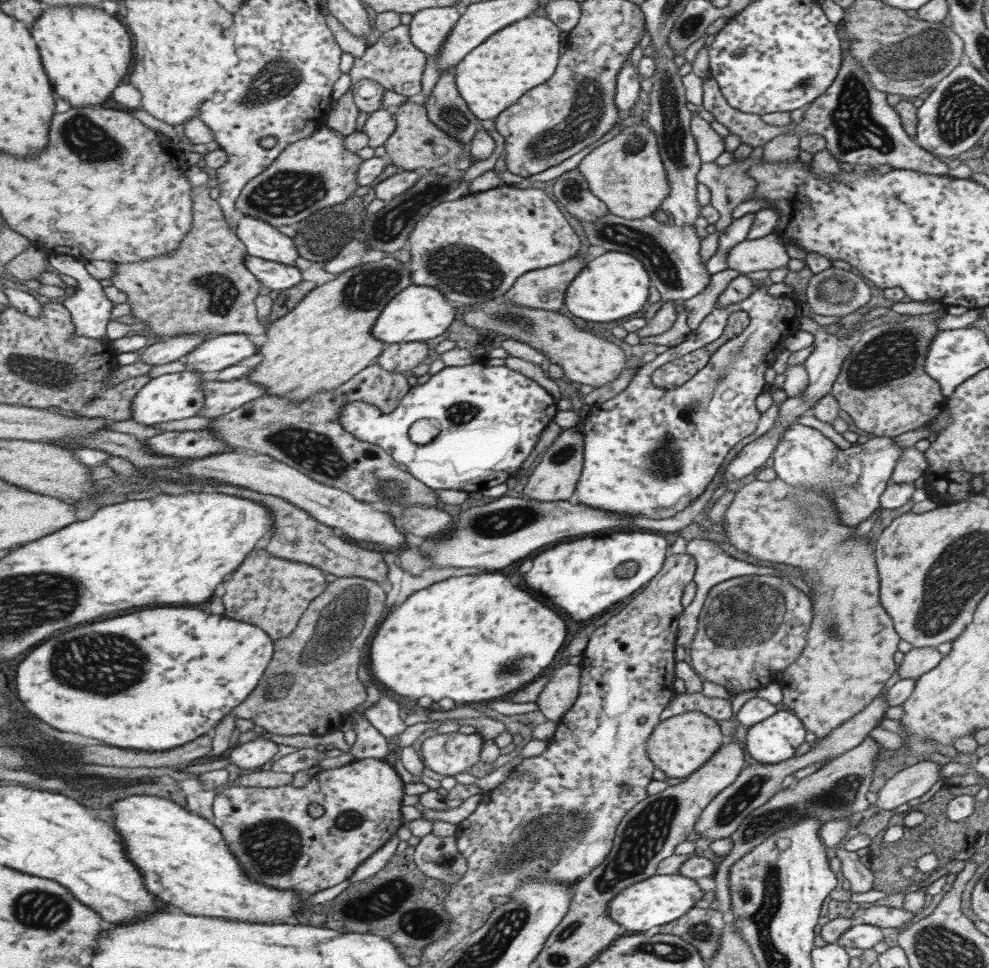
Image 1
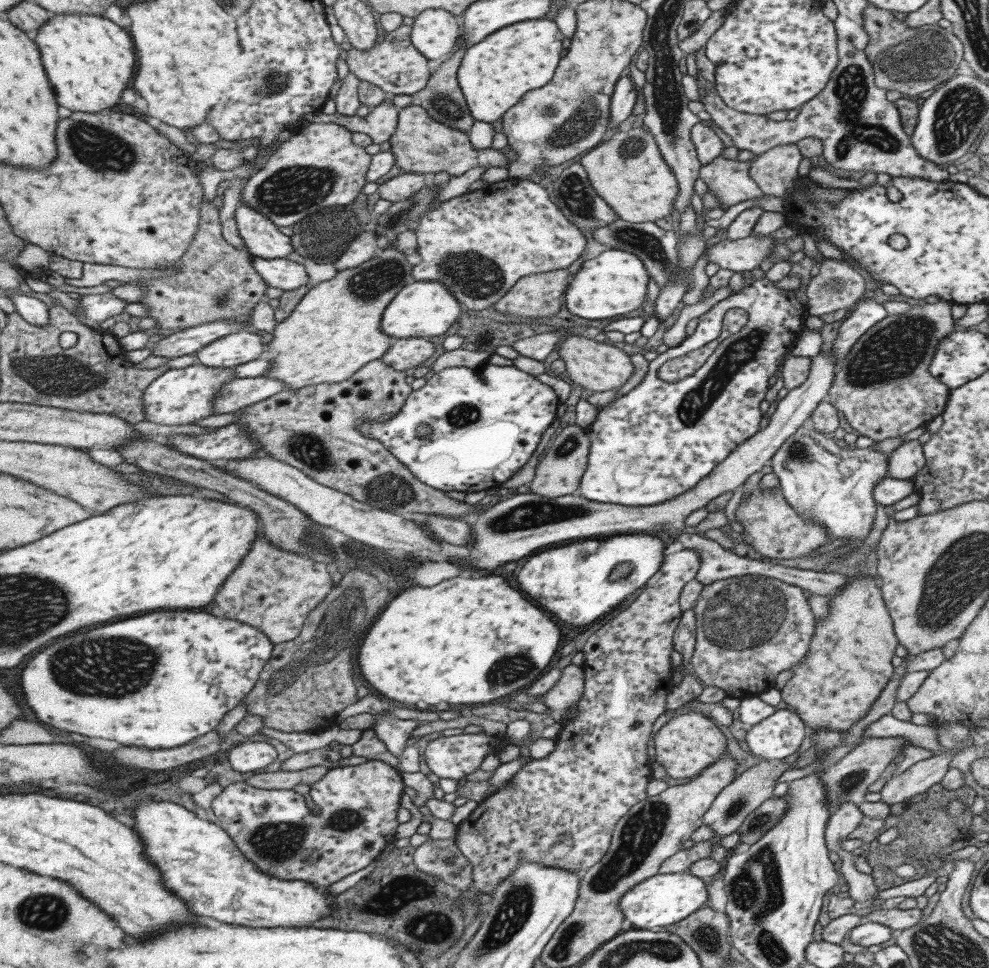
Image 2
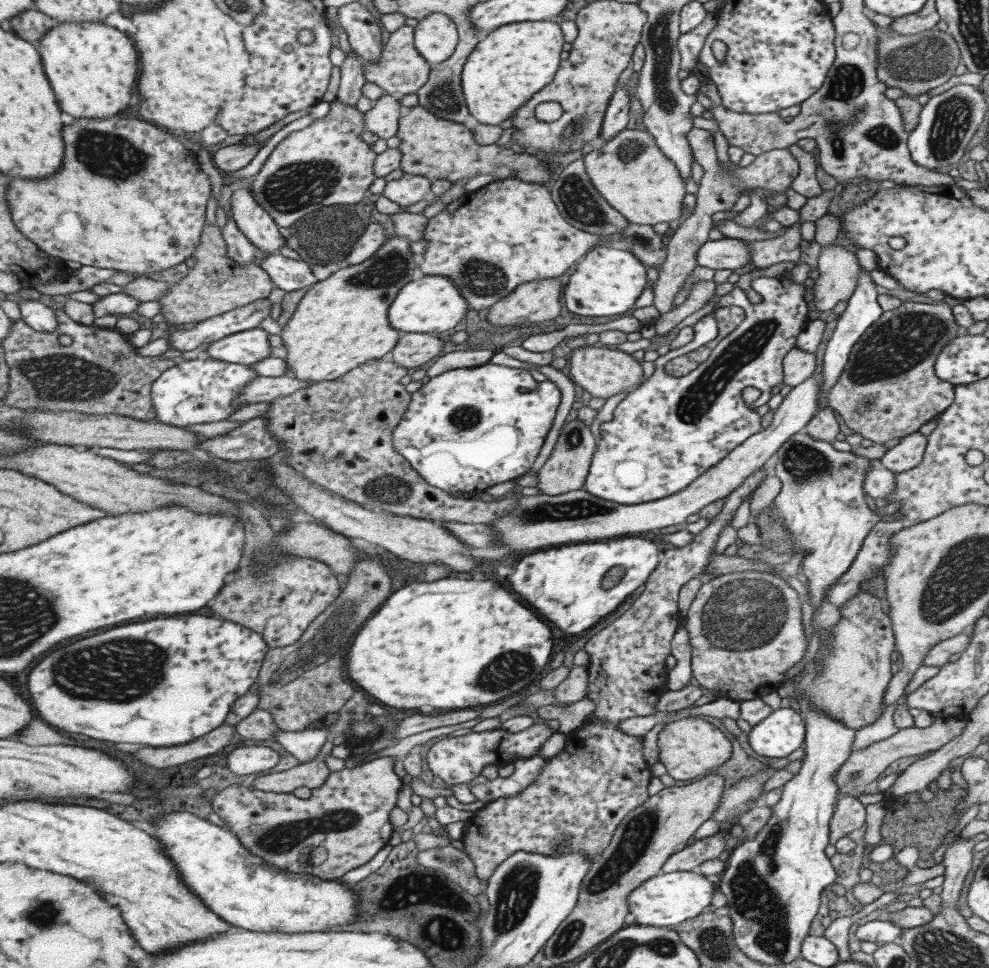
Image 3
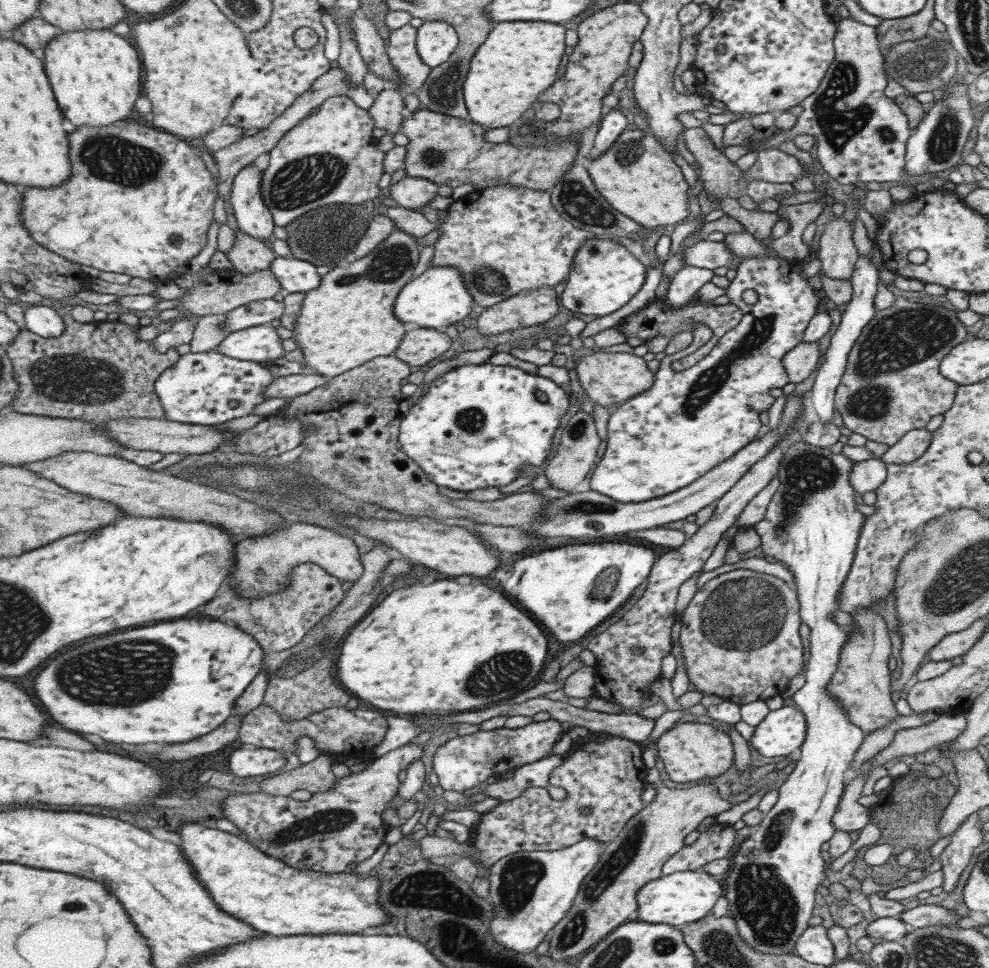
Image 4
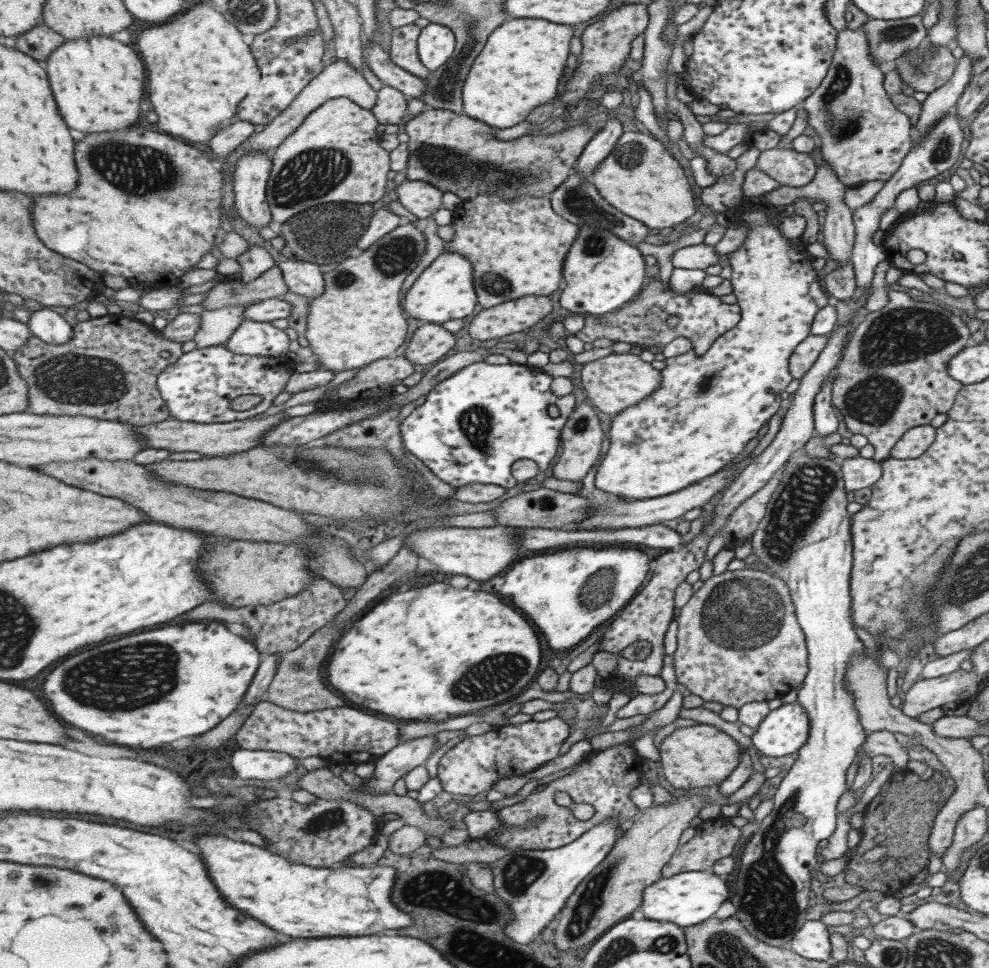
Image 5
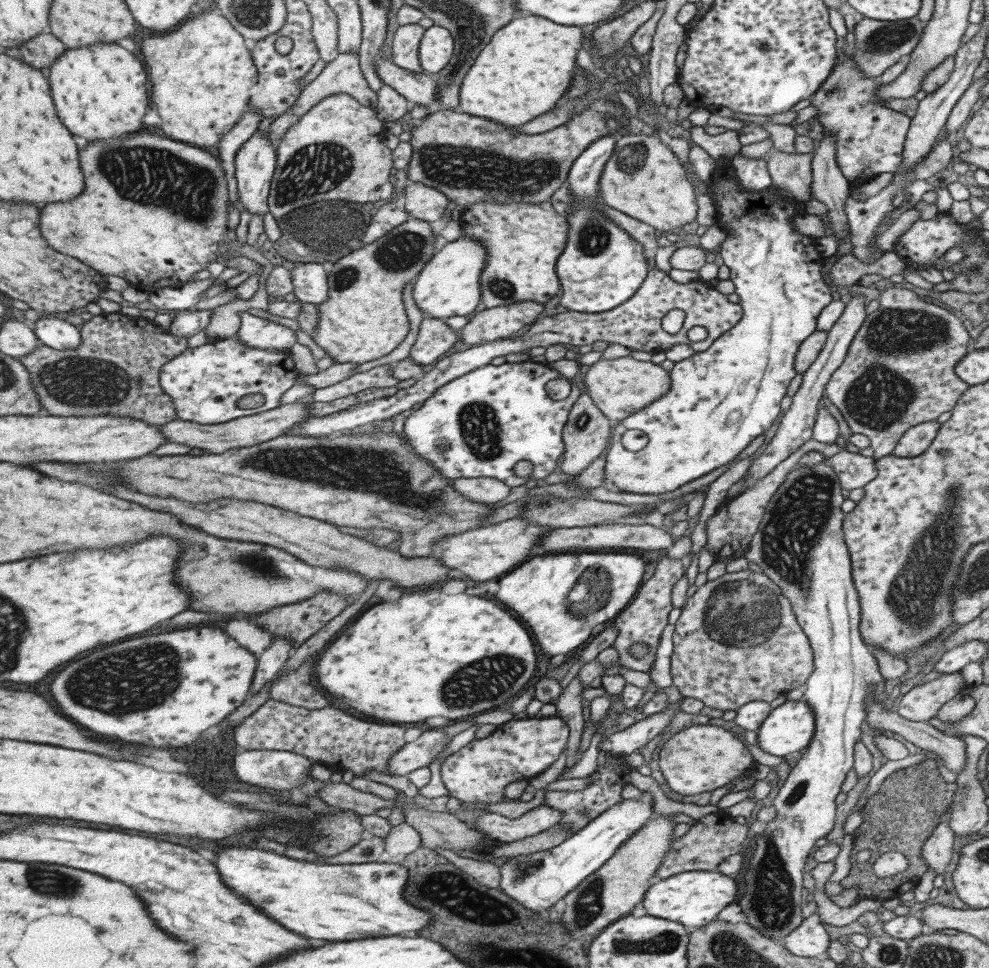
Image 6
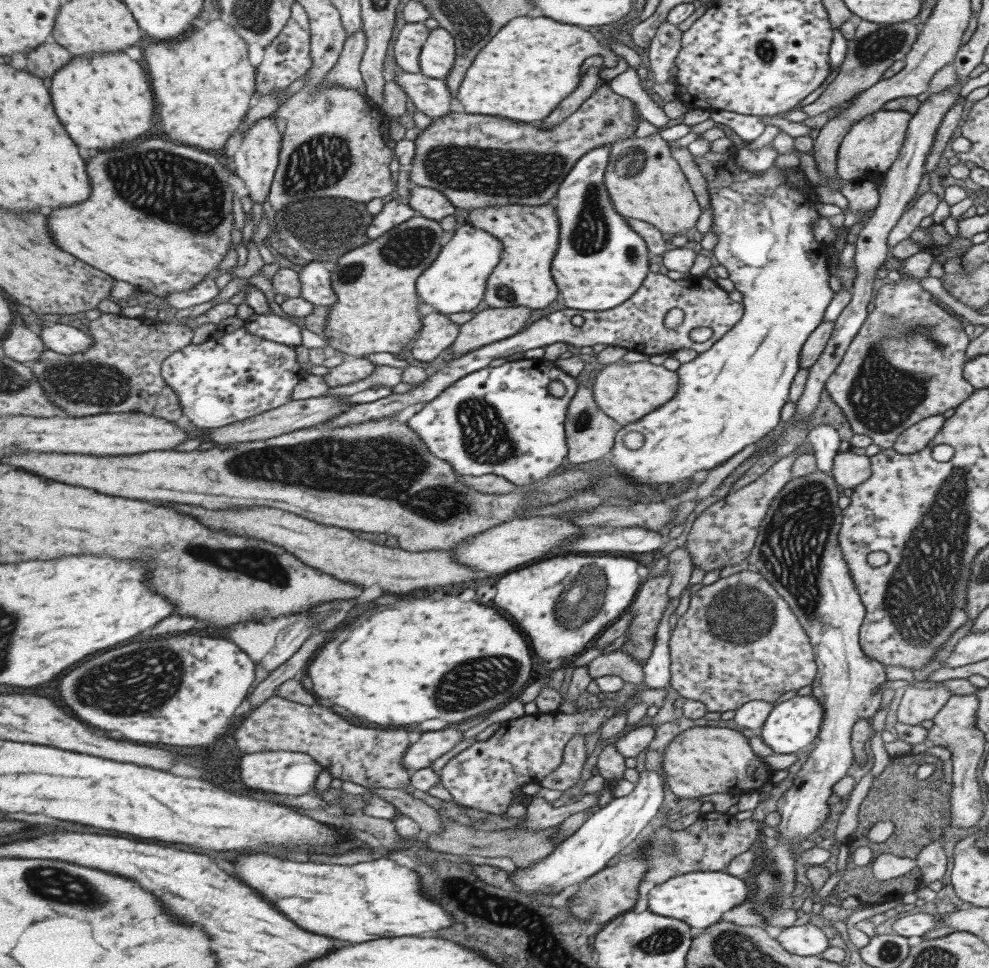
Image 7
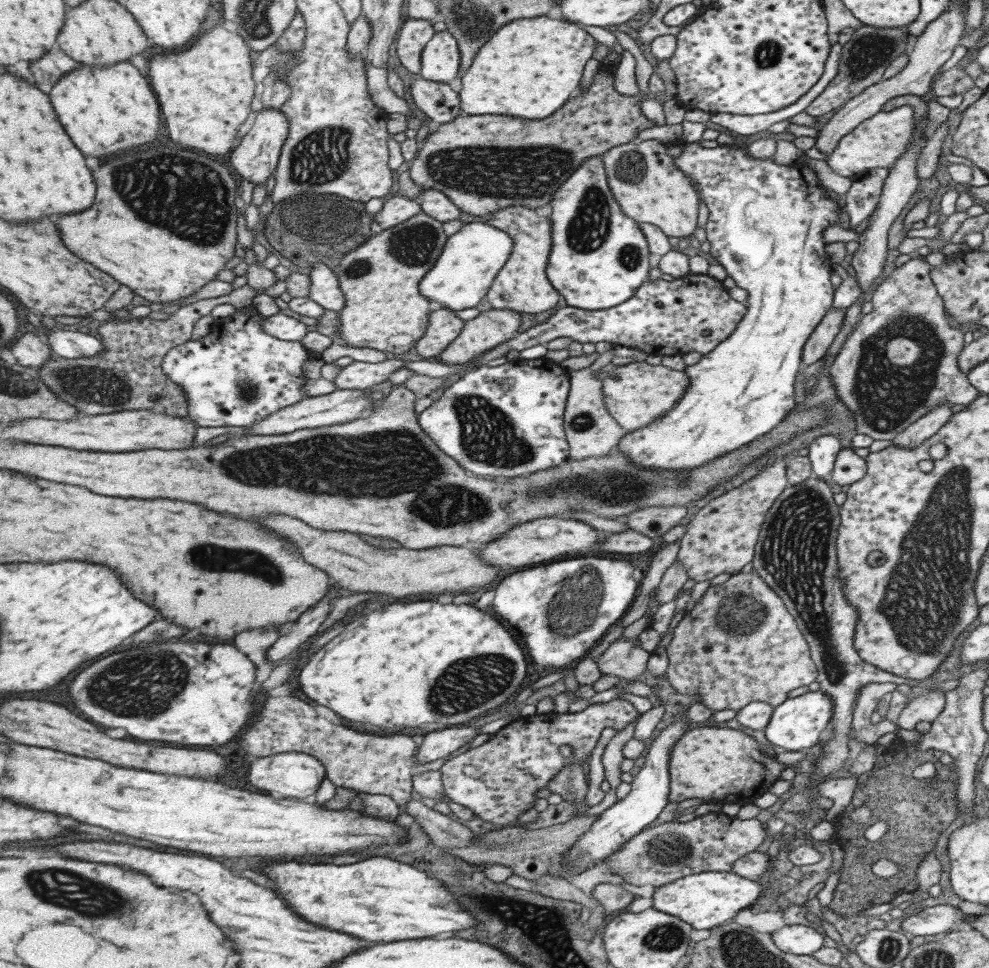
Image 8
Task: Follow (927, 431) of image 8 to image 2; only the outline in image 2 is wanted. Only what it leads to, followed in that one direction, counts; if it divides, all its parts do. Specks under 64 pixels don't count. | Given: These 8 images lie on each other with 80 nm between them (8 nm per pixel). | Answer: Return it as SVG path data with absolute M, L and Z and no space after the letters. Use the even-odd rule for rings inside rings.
M917 439L903 441L887 453L886 458L888 458L886 475L897 480L907 480L924 465L922 444Z

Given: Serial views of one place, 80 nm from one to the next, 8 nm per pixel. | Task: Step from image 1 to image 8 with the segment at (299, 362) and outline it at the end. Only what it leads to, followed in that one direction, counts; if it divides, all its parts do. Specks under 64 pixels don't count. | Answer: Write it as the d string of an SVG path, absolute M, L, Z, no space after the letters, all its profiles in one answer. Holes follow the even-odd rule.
M421 212L374 234L364 244L351 250L340 260L334 271L345 301L345 306L338 312L339 344L401 354L407 352L411 346L414 346L414 342L421 338L428 323L430 300L420 293L418 284L444 249L448 237L443 233L441 224L442 222Z

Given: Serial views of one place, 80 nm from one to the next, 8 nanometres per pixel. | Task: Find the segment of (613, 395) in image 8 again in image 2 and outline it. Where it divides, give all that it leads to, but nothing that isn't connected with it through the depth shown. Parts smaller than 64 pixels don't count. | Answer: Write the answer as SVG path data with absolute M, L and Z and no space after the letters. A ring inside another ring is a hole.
M570 335L561 343L558 357L564 362L565 374L569 380L591 392L605 392L619 389L633 372L633 364L629 361L629 355L623 352L616 344L607 342L597 343L593 339Z

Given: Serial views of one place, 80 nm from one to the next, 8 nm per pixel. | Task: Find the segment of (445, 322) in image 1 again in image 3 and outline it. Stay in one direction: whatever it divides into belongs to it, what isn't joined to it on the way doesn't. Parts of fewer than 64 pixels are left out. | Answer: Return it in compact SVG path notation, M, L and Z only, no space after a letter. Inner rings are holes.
M419 274L417 279L406 282L394 296L387 309L388 323L391 328L402 333L445 332L453 328L468 310L468 304L454 287L453 281L443 275Z

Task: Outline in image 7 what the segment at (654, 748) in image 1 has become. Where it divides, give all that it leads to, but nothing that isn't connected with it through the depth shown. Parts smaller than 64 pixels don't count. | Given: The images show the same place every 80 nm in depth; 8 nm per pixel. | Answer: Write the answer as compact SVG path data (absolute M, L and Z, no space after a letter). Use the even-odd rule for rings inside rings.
M690 727L668 743L661 757L664 782L679 798L698 798L708 794L739 794L757 791L769 782L771 770L751 751L748 738L737 730Z

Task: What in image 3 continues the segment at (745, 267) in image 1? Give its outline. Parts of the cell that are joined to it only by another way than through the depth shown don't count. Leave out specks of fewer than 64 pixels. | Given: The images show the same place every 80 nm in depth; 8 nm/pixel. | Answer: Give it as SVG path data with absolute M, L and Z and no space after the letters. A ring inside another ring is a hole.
M723 237L720 240L708 240L697 250L695 262L709 270L741 268L749 264L751 255L744 240Z

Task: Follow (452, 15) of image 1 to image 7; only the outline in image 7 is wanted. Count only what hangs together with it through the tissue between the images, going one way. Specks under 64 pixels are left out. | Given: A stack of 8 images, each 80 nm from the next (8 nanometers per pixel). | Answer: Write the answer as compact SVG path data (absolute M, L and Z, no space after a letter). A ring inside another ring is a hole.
M441 27L431 29L418 56L420 73L429 78L444 80L455 58L455 40Z

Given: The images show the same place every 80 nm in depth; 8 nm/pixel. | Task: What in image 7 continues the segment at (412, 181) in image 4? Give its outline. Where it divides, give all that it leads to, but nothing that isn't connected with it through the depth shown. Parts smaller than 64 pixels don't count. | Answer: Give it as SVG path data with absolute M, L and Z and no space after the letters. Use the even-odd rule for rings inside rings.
M413 186L407 204L421 216L432 221L442 221L445 216L453 216L454 206L437 190Z

